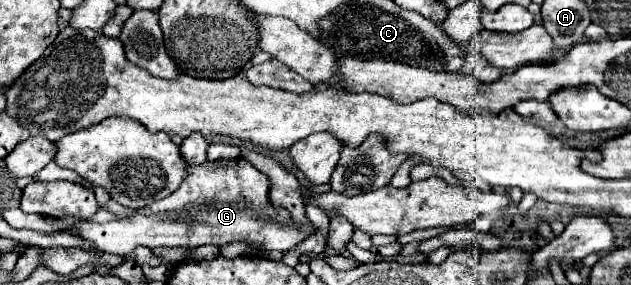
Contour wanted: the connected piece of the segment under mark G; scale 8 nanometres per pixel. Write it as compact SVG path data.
M244 158L216 160L190 166L182 186L166 200L138 208L132 216L116 216L110 222L78 222L68 232L88 240L96 250L128 258L138 246L154 248L198 248L204 244L224 246L242 242L262 250L288 252L296 248L308 234L292 220L286 208L270 202L270 178L258 172Z

